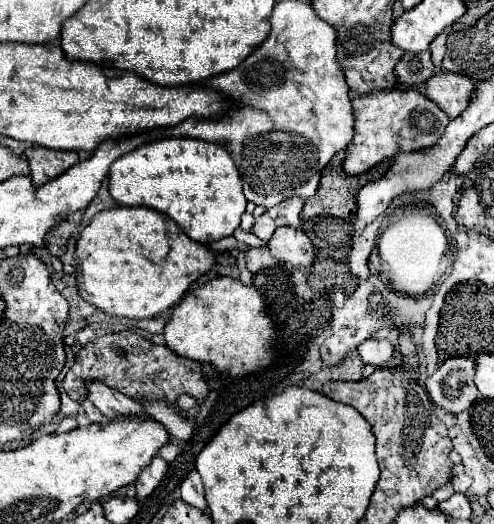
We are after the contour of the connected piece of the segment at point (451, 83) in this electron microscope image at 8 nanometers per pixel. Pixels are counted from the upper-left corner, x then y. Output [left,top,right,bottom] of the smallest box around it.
[423,72,475,120]

